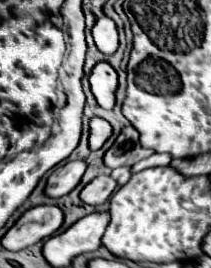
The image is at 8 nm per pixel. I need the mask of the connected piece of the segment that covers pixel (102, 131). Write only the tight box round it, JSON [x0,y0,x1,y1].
[90,117,112,150]

